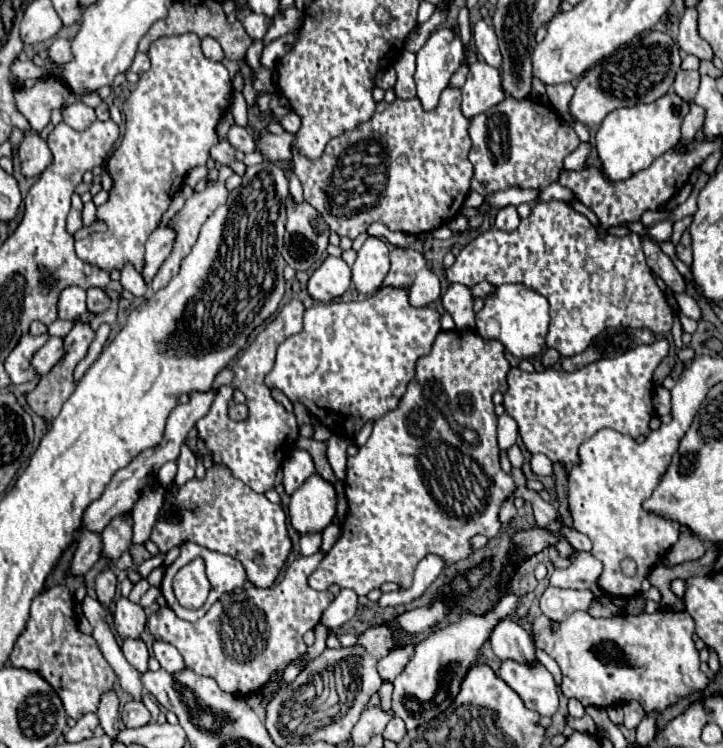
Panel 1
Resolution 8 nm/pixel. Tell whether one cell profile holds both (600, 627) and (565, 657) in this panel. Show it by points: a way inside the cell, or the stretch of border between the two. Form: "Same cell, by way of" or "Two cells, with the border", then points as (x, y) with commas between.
Same cell, by way of (562, 651)

